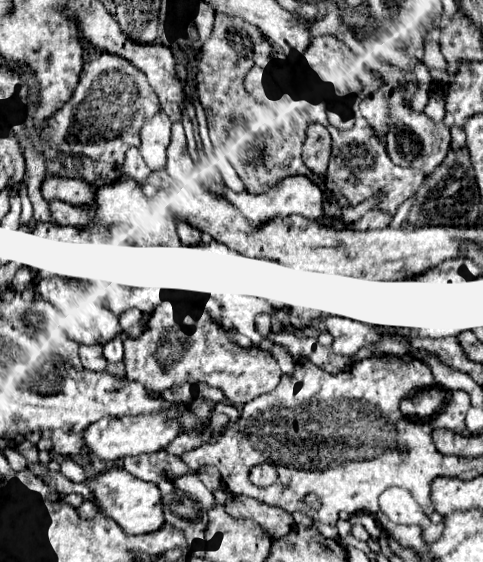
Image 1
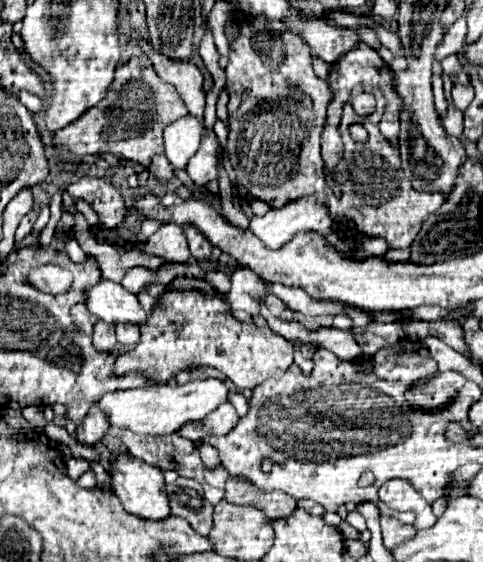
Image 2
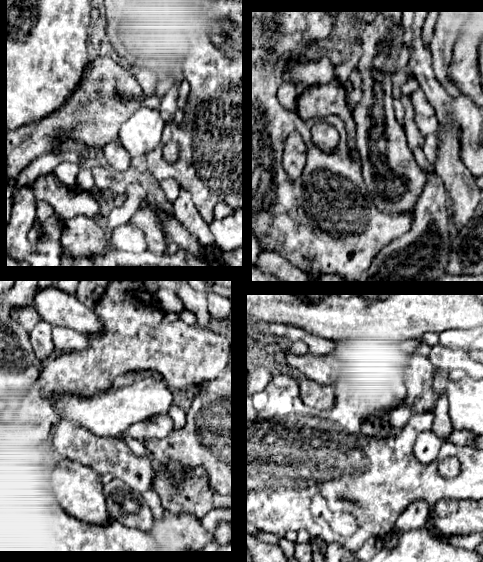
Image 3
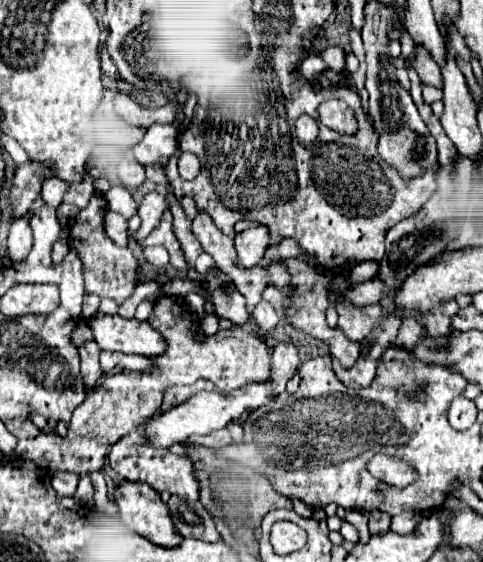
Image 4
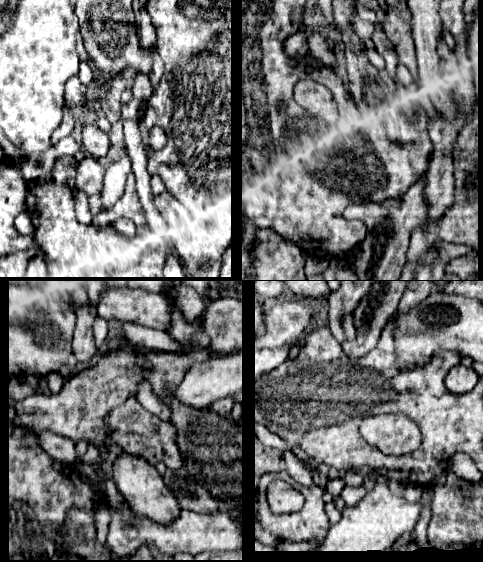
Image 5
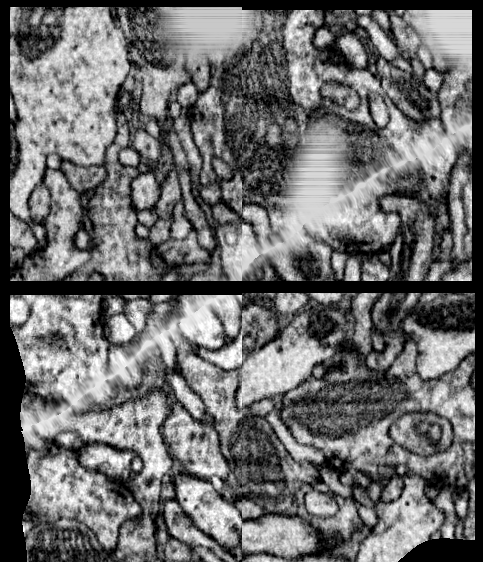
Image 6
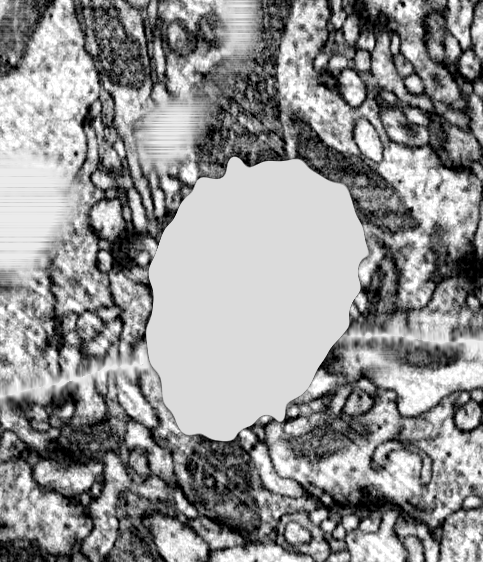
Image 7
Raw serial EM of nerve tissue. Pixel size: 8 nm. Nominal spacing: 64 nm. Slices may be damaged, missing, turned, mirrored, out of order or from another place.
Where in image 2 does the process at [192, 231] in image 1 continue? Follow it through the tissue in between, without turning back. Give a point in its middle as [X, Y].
[201, 249]

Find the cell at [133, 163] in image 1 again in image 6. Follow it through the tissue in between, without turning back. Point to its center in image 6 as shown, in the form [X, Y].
[151, 149]

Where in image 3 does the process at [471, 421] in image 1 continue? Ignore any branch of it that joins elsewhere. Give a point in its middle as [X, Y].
[428, 445]

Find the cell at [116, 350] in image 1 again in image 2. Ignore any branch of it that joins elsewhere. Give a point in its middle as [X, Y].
[127, 334]

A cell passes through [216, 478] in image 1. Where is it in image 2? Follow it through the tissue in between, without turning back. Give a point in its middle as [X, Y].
[210, 455]

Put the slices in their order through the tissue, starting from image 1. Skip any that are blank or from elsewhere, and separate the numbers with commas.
1, 2, 3, 4, 5, 6, 7

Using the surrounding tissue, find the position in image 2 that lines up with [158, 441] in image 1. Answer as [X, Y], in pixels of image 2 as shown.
[164, 421]

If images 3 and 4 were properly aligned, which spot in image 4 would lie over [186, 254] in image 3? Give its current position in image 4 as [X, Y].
[210, 266]

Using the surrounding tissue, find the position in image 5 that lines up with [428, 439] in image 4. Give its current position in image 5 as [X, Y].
[427, 404]

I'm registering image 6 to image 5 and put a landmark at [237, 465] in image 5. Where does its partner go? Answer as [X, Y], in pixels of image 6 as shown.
[273, 467]

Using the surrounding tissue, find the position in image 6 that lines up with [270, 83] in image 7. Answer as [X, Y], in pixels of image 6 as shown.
[277, 58]

